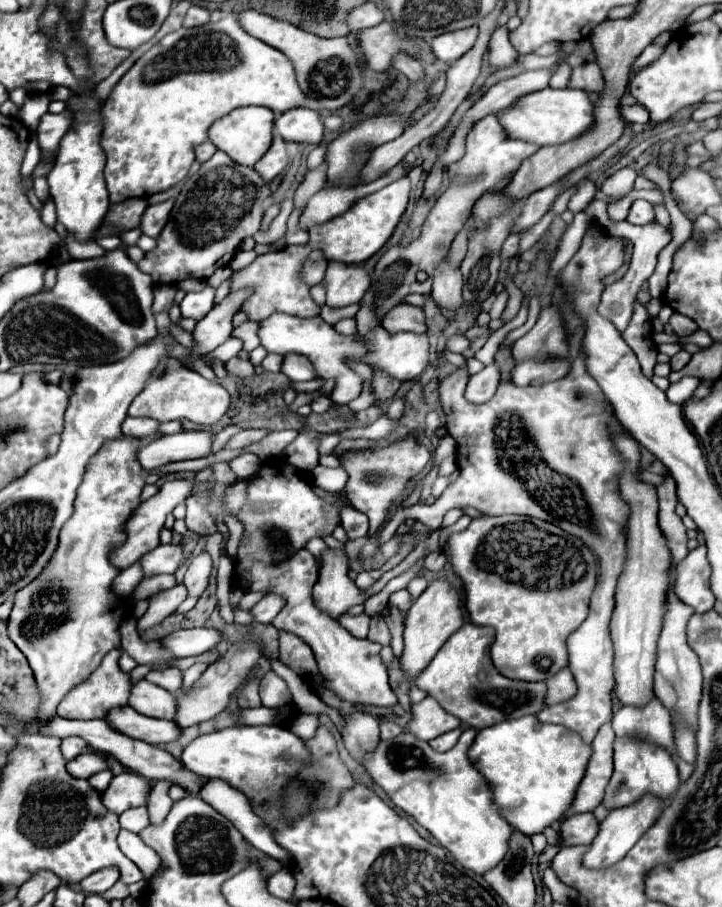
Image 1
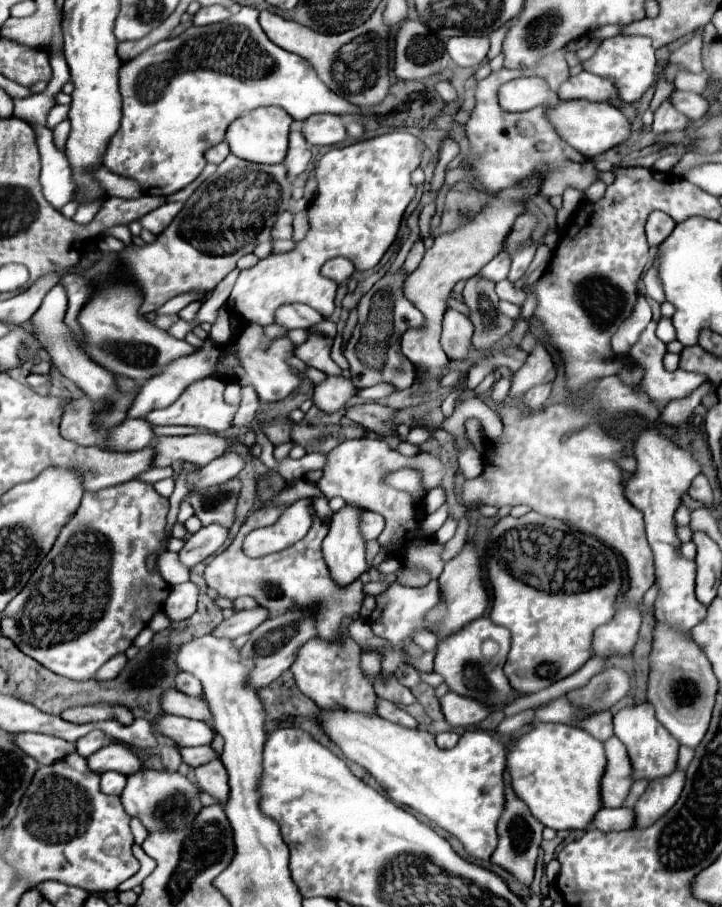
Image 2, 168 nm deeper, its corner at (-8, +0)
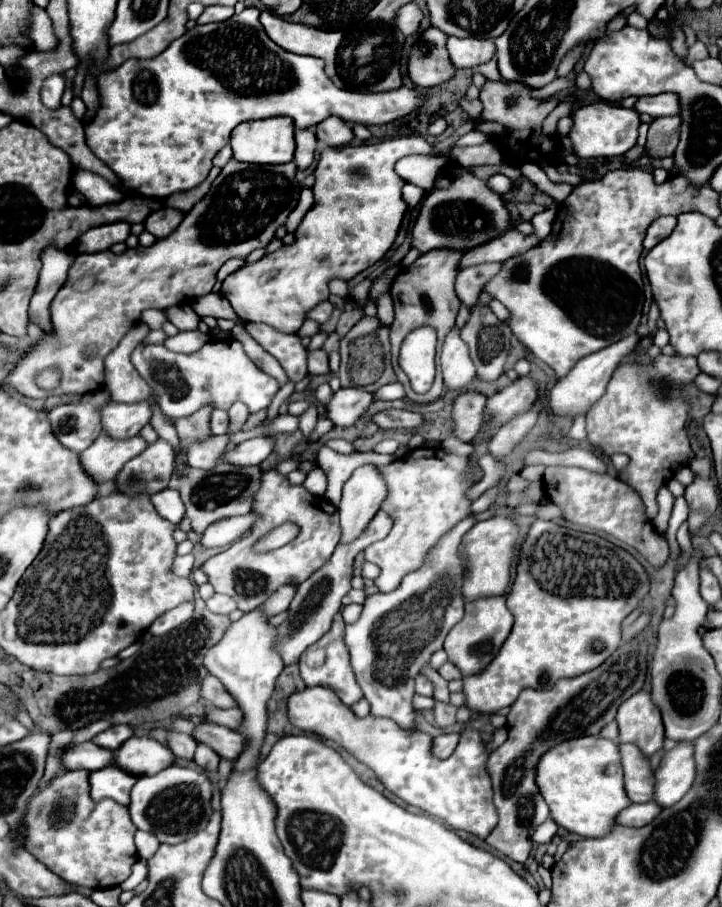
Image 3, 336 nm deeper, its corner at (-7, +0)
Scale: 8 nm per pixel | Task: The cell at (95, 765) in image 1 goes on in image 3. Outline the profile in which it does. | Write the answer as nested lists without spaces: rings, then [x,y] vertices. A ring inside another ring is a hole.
[[[130,738],[118,750],[114,750],[114,764],[124,766],[134,776],[156,774],[168,766],[172,766],[176,756],[168,750],[166,744],[160,744],[154,738]]]

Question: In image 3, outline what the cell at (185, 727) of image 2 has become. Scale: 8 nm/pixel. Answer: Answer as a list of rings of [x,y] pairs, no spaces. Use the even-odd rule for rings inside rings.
[[[212,722],[198,724],[192,736],[198,742],[206,742],[214,752],[218,752],[222,758],[228,758],[232,762],[242,754],[246,746],[246,738],[240,736],[240,732],[212,724]]]

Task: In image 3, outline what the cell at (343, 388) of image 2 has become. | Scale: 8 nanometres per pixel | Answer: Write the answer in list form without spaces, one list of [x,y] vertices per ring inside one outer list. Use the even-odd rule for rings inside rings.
[[[340,388],[326,406],[326,414],[334,422],[334,426],[354,426],[368,412],[372,400],[372,394],[366,390]]]

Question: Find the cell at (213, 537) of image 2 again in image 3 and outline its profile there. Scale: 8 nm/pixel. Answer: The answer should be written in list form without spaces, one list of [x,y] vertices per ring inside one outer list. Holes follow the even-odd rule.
[[[244,514],[234,516],[228,520],[218,520],[208,526],[208,530],[202,534],[202,546],[206,548],[222,548],[232,544],[236,538],[242,538],[250,528],[252,522],[256,522],[256,514]]]

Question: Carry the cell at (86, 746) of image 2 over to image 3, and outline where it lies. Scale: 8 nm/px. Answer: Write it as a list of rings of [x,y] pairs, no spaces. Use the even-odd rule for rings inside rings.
[[[112,726],[112,728],[104,730],[104,732],[100,732],[98,736],[94,736],[92,742],[96,742],[102,748],[116,750],[116,748],[120,748],[132,736],[134,736],[134,728],[132,726]]]

